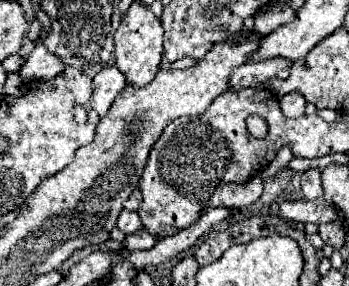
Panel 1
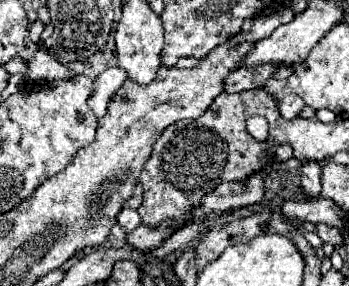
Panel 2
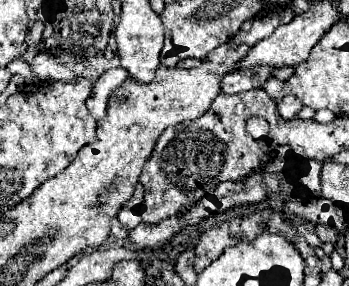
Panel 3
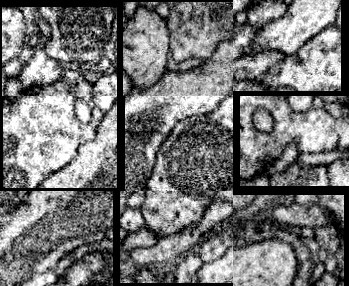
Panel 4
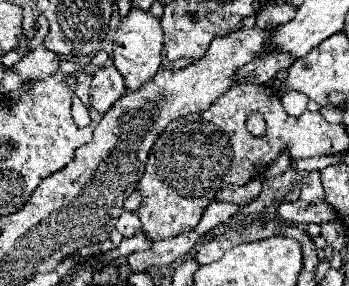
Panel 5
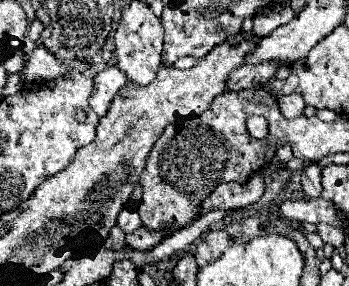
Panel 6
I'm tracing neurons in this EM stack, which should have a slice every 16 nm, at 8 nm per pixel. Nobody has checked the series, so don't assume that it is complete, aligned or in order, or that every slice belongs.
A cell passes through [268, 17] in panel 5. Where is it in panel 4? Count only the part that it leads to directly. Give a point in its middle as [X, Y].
[259, 15]

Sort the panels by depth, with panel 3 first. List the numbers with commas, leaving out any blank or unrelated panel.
3, 2, 6, 1, 4, 5

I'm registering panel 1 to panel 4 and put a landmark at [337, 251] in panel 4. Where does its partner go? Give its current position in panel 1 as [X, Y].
[343, 247]

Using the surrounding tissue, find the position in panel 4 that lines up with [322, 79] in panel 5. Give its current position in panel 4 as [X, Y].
[314, 74]

